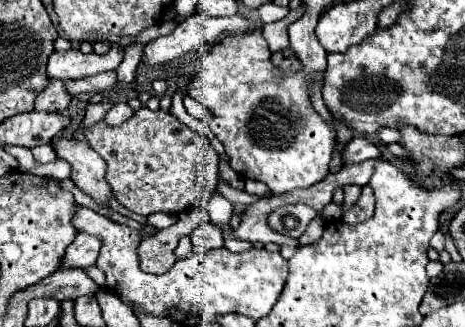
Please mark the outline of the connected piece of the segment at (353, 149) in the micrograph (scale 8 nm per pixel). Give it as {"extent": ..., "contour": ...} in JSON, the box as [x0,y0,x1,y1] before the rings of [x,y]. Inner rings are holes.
{"extent":[343,137,381,165],"contour":[[[355,137],[347,143],[345,153],[343,153],[343,161],[345,165],[353,165],[353,163],[363,163],[369,159],[379,159],[381,151],[377,149],[375,143],[371,143],[365,137]]]}

